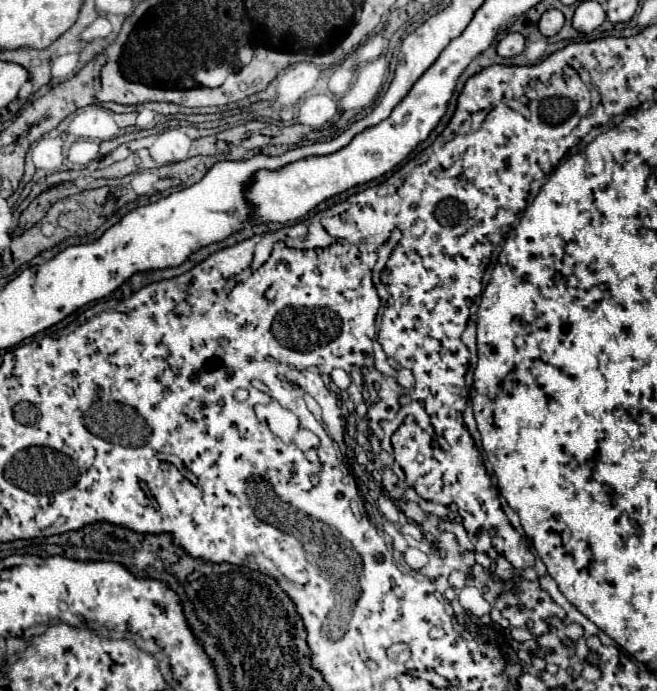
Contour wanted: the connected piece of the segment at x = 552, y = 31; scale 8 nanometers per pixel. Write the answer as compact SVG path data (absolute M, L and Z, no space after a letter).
M550 9L540 17L538 25L540 25L540 33L544 37L554 37L564 25L564 15L558 9Z

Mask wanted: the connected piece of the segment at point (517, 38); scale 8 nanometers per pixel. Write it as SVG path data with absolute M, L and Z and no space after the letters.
M508 33L500 43L498 43L498 55L500 57L514 57L524 51L524 37L520 33Z

